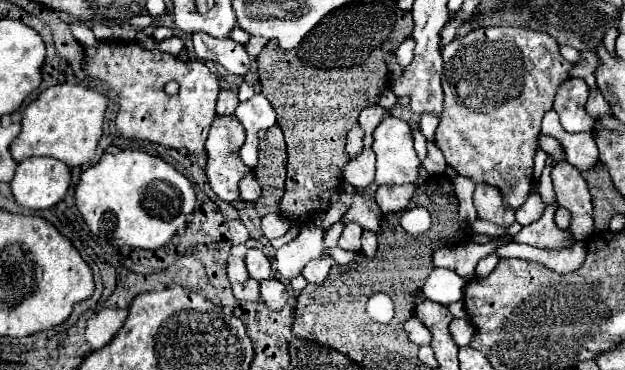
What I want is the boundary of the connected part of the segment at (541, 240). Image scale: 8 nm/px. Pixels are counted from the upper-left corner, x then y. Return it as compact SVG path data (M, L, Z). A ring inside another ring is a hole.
M557 203L547 205L542 219L528 225L528 227L522 227L512 237L512 241L514 243L530 243L534 247L544 247L544 249L570 247L574 243L574 239L570 239L568 231L560 231L554 225L554 210L557 210Z

